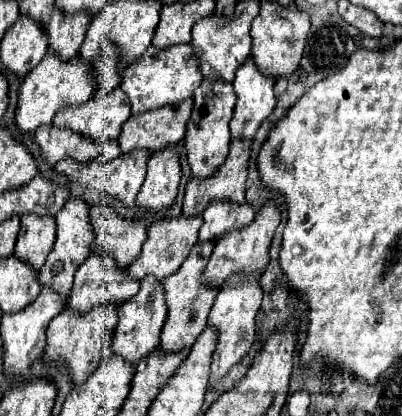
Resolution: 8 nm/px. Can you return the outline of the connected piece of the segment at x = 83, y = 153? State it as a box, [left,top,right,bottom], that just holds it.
[34,126,120,166]

